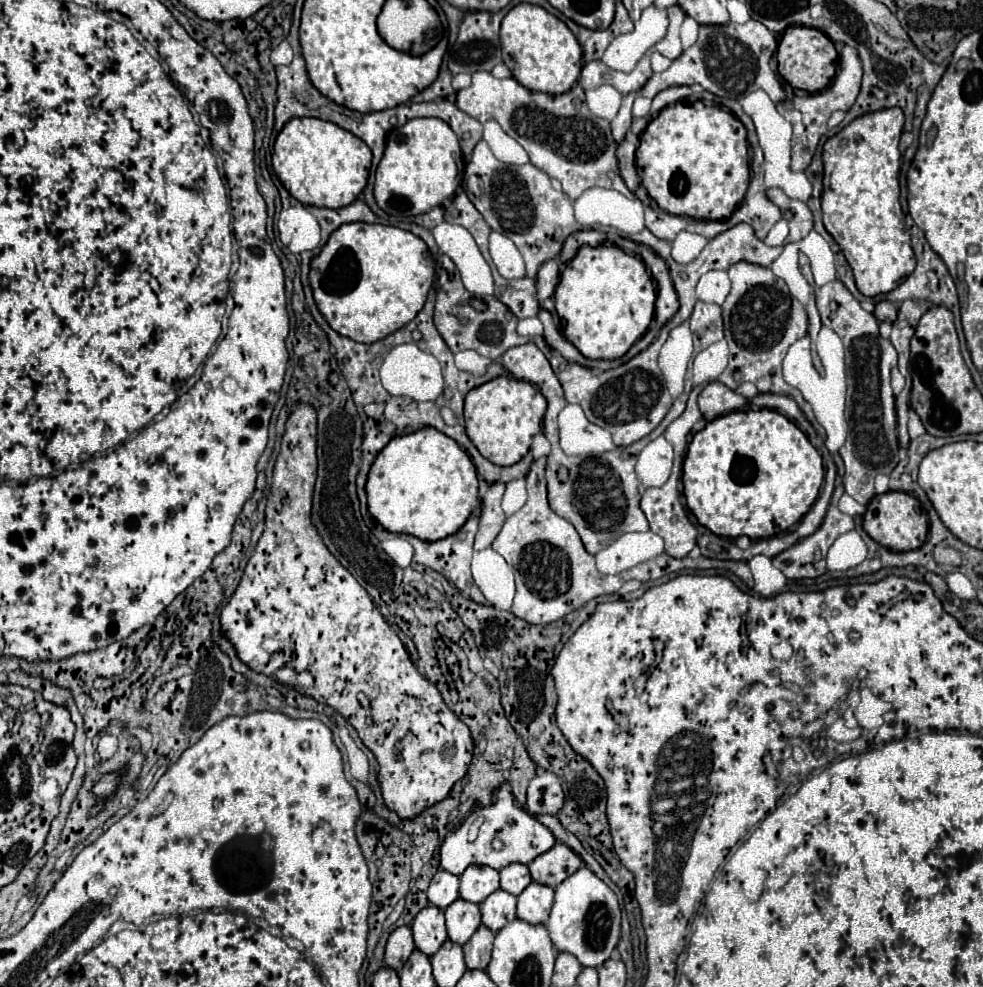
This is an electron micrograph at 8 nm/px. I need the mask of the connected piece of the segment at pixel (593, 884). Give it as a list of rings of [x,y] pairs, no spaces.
[[[586,865],[556,885],[554,891],[556,899],[548,919],[548,931],[554,947],[576,955],[584,967],[600,967],[606,959],[610,959],[610,953],[620,939],[620,905],[616,893]]]

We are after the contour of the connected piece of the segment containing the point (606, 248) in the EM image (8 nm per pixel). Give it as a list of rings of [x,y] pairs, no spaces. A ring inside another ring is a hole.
[[[584,245],[578,249],[576,257],[566,263],[566,269],[560,275],[560,283],[554,293],[556,313],[562,321],[562,333],[568,341],[576,345],[576,349],[588,359],[618,359],[622,357],[634,341],[638,341],[648,329],[654,317],[654,301],[656,291],[652,287],[652,279],[646,271],[646,265],[640,257],[628,255],[616,245]]]

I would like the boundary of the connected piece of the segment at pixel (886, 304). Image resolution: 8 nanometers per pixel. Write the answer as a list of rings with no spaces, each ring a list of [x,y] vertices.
[[[880,301],[880,303],[876,305],[876,309],[874,309],[874,317],[876,317],[878,321],[892,323],[896,320],[897,316],[897,306],[894,303],[890,303],[890,301]]]

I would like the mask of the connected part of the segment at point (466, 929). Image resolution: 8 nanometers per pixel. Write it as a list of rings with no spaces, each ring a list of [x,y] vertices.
[[[458,899],[452,905],[448,905],[446,913],[446,929],[450,941],[464,945],[474,931],[480,927],[480,907],[476,903]]]

